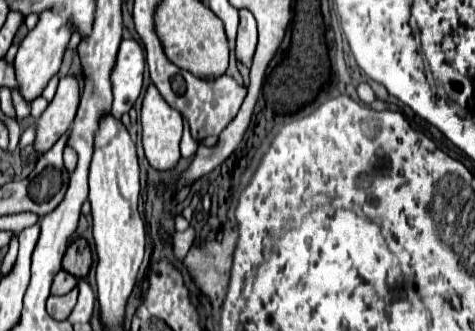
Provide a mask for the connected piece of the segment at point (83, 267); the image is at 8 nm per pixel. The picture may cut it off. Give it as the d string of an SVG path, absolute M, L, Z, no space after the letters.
M83 239L73 241L63 257L63 269L69 271L73 277L81 279L87 277L89 267L91 267L91 251L87 247L87 241Z

